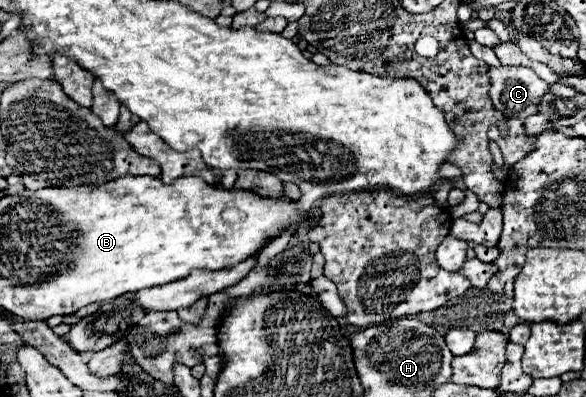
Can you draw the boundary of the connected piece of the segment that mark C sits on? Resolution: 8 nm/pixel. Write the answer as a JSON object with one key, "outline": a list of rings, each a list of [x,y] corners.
{"outline":[[[523,66],[489,68],[489,80],[493,106],[509,118],[525,120],[527,116],[537,114],[543,94],[549,92],[549,84],[531,68]]]}

